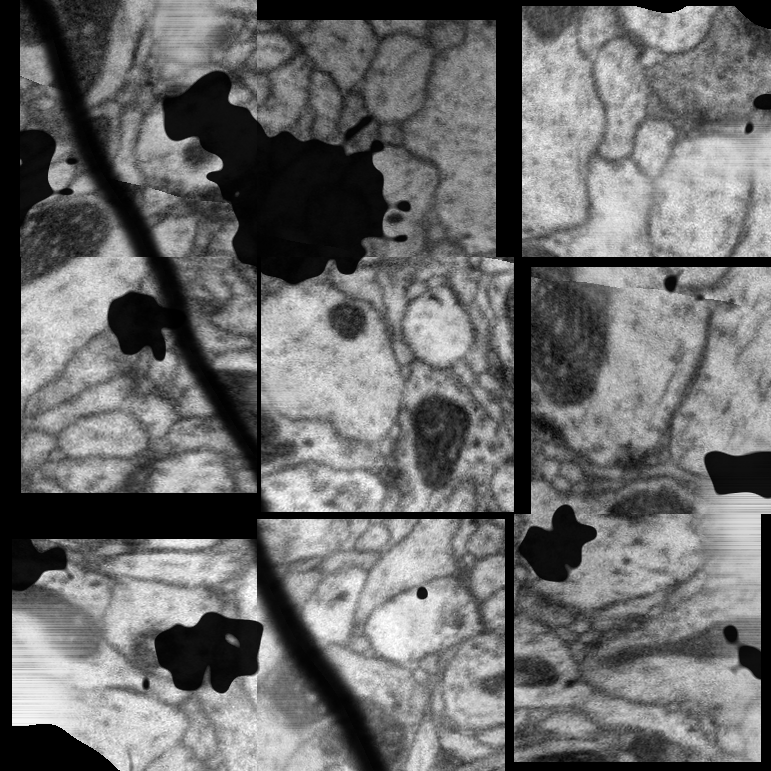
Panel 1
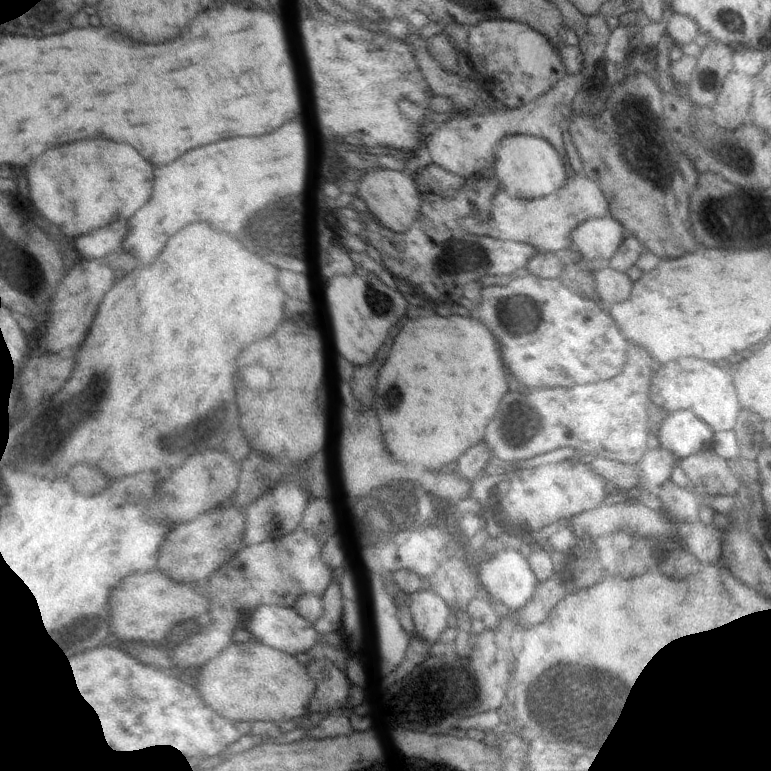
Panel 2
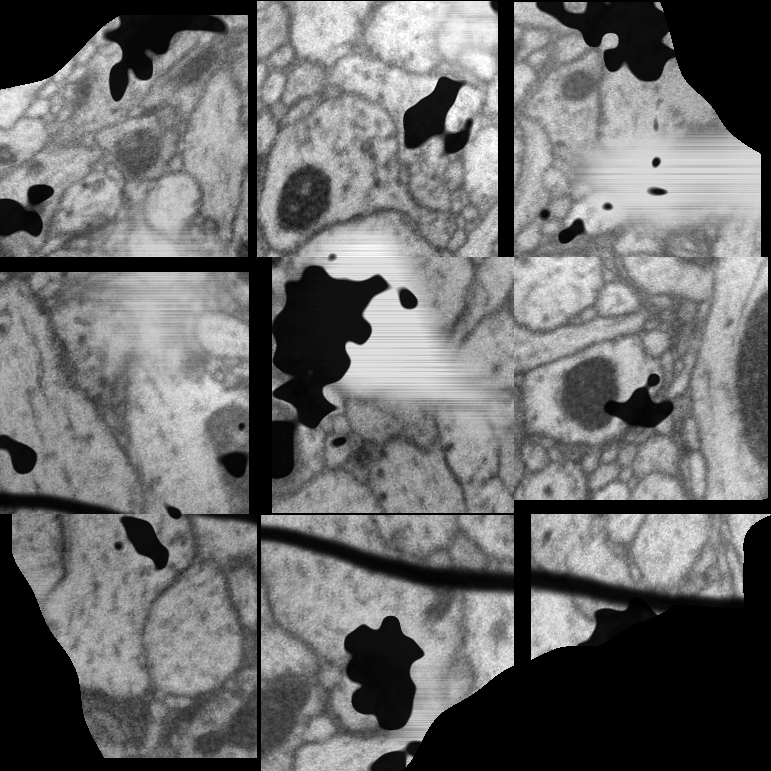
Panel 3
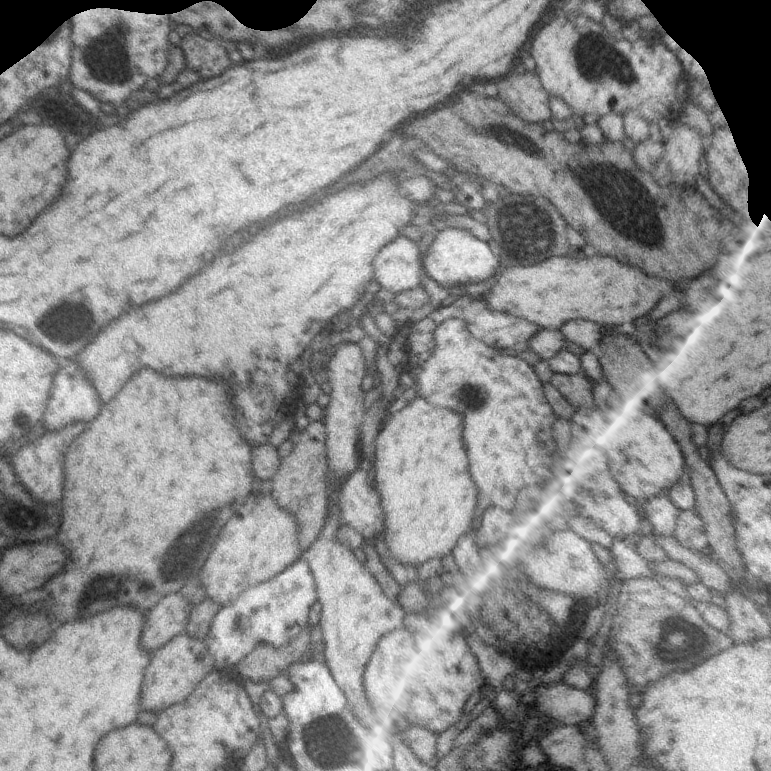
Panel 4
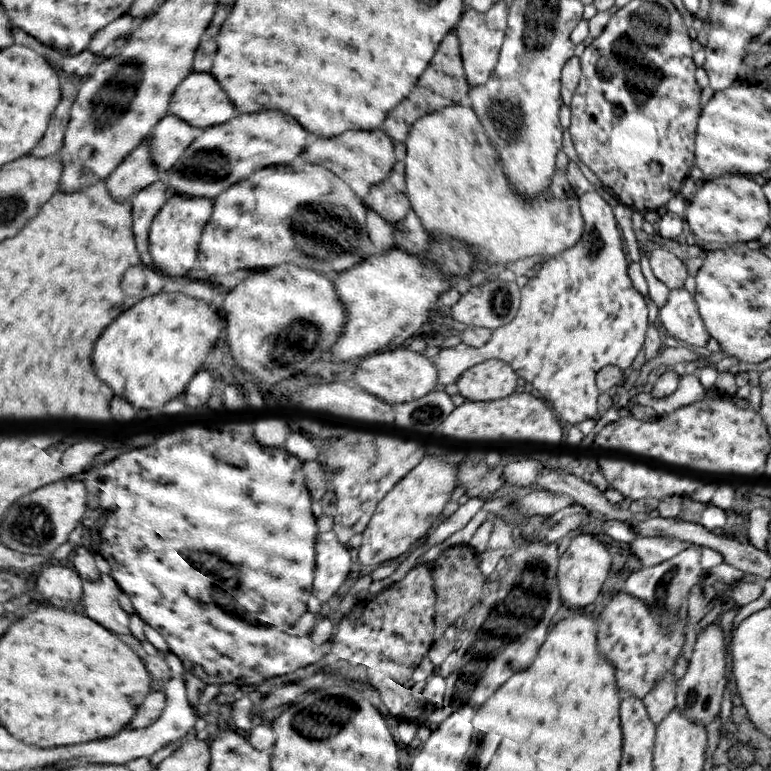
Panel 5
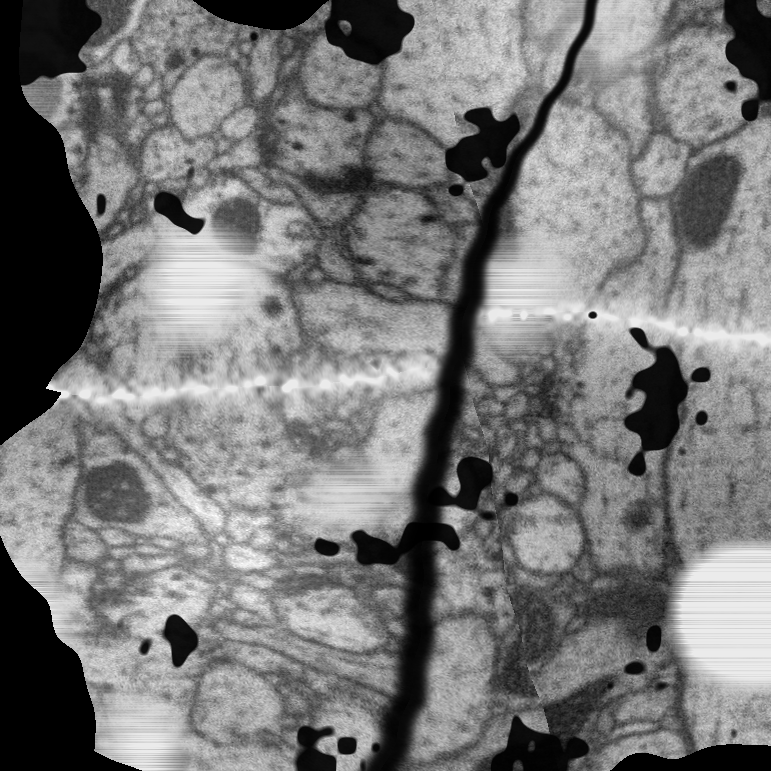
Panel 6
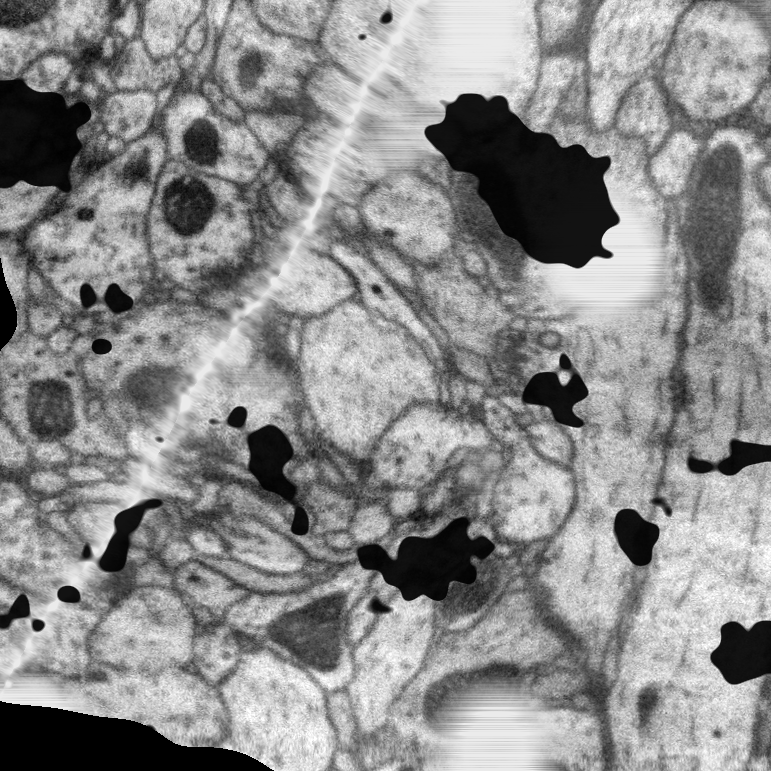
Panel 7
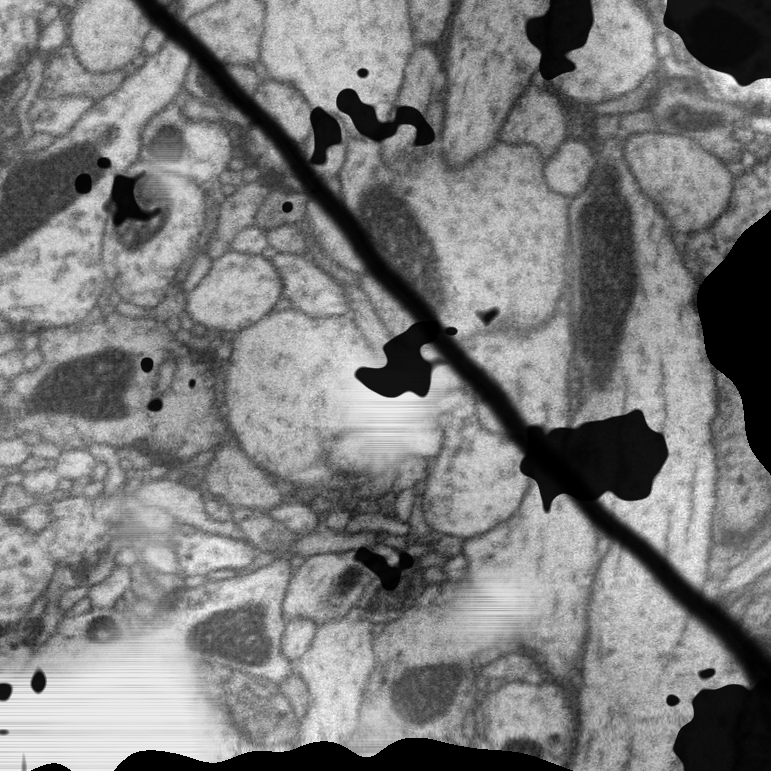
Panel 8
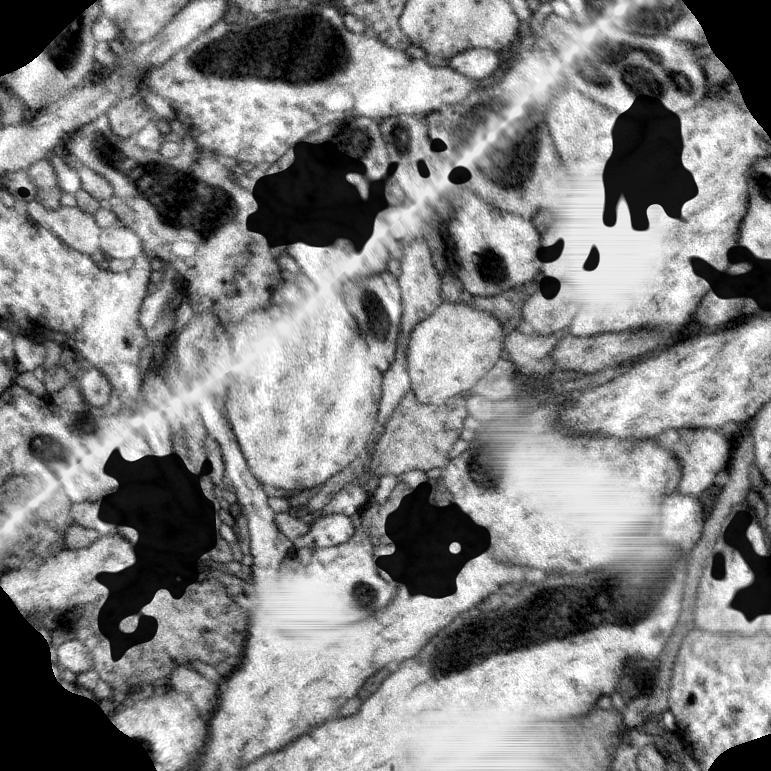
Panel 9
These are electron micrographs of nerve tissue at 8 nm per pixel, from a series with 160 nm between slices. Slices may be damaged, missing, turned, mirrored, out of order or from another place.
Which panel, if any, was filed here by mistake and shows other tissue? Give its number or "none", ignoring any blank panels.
5

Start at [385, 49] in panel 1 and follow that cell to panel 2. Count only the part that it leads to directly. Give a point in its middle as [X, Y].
[208, 479]

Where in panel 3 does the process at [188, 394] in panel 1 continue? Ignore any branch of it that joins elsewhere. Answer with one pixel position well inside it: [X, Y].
[520, 77]

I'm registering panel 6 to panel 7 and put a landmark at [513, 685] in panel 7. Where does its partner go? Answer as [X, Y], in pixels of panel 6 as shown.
[584, 722]

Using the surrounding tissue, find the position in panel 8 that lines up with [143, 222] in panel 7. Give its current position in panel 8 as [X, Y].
[90, 226]

